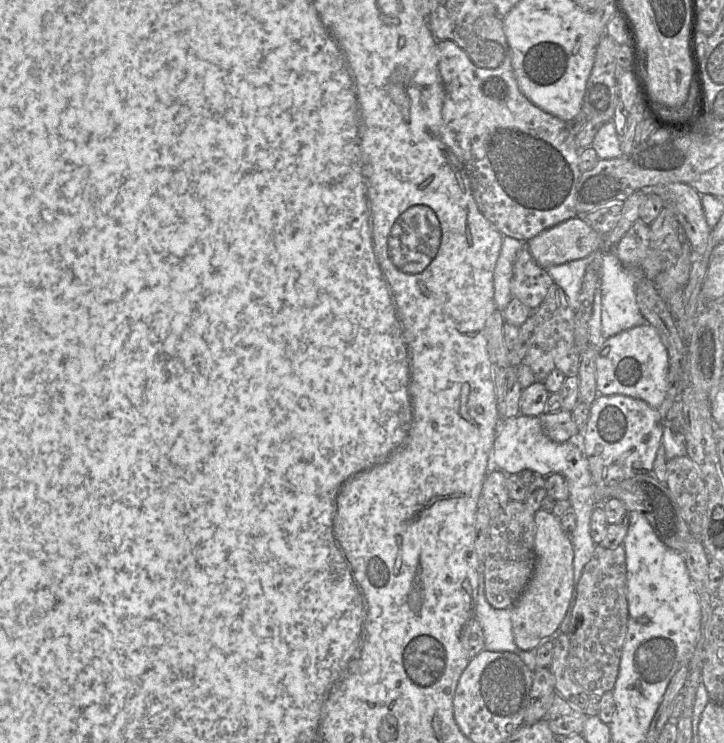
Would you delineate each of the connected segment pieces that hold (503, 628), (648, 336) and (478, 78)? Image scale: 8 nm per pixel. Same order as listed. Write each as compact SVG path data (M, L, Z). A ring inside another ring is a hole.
M479 569L475 618L484 633L484 650L515 652L531 671L535 671L537 665L534 650L522 651L515 644L511 610L512 607L496 609L488 603L485 595L484 571Z
M649 323L622 331L598 346L596 387L598 395L625 395L658 409L667 394L668 353L657 330Z
M497 14L482 16L474 22L473 30L481 39L494 40L505 46L504 61L496 68L479 67L470 60L465 51L453 40L439 40L436 42L437 65L442 87L441 137L444 144L463 167L480 213L492 224L501 236L508 236L522 242L527 242L544 230L578 216L575 208L575 188L582 173L579 167L581 148L577 145L576 136L571 135L567 130L567 121L563 121L540 109L521 92L512 68L511 51L504 32L503 18Z

